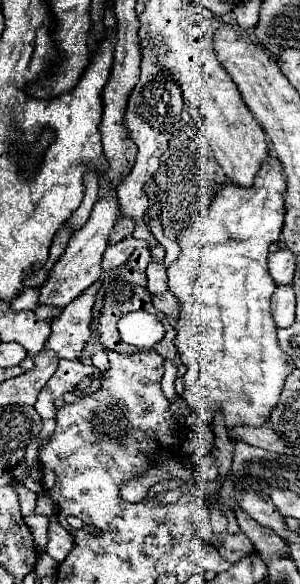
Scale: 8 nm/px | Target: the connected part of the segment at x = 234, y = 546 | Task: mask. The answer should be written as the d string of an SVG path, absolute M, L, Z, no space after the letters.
M244 532L214 534L212 536L212 544L220 552L220 556L226 558L230 564L234 564L236 560L240 560L242 556L248 556L248 552L254 550L252 542L248 540L248 536Z

